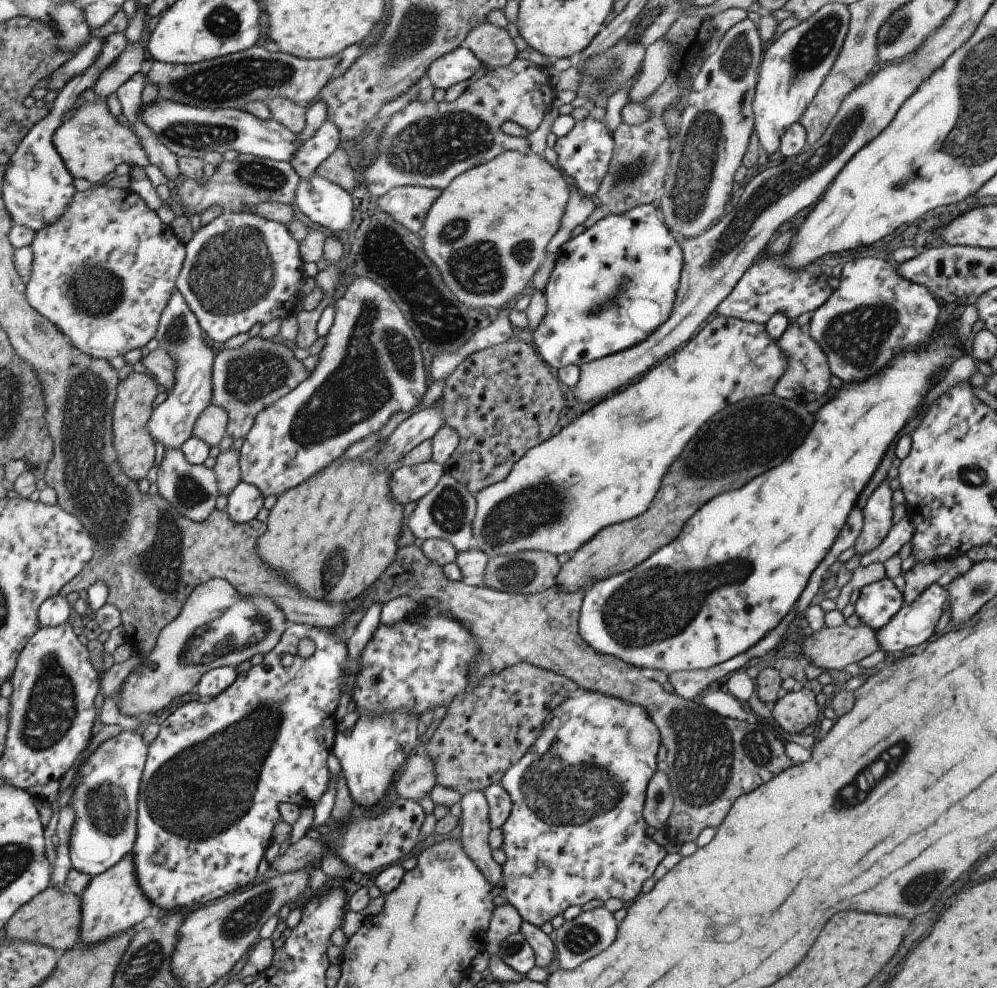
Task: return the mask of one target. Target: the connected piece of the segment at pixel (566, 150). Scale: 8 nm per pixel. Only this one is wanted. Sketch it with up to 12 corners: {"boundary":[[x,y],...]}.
{"boundary":[[586,117],[553,148],[561,174],[593,198],[607,172],[612,134]]}

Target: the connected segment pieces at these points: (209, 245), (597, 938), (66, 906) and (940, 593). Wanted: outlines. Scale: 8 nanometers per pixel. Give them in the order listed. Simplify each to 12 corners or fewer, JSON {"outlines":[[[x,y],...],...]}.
{"outlines":[[[224,211],[184,244],[175,290],[213,342],[293,316],[284,224]],[[603,907],[555,930],[557,968],[573,968],[615,940]],[[52,886],[21,905],[1,940],[79,942],[80,897]],[[930,584],[879,630],[885,655],[919,646],[941,616],[946,589]]]}

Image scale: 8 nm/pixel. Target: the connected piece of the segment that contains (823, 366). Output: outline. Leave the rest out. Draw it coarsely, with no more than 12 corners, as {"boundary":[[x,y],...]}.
{"boundary":[[796,323],[776,342],[789,360],[773,394],[817,400],[829,386],[823,351]]}

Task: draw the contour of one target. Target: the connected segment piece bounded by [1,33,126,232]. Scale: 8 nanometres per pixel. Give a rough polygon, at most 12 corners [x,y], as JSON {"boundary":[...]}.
{"boundary":[[123,33],[57,93],[11,156],[13,225],[53,224],[77,192],[53,135],[126,47]]}

